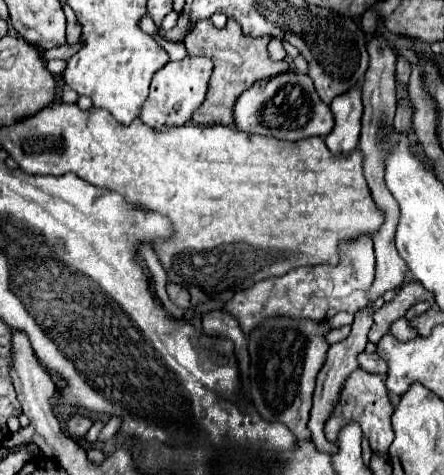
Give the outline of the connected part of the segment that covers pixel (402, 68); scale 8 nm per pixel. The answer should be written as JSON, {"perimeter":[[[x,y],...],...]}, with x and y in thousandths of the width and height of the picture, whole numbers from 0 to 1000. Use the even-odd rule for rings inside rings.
{"perimeter":[[[899,118],[894,122],[894,173],[917,177],[921,160],[926,160],[926,135],[921,135],[921,126],[912,126],[908,118]]]}

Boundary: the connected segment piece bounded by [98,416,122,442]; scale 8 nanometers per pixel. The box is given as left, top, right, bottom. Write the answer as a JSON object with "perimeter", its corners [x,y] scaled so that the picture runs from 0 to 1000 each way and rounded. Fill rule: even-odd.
{"perimeter":[[[250,878],[245,886],[236,893],[232,903],[227,905],[221,928],[239,931],[252,924],[273,897],[275,884],[270,878]]]}

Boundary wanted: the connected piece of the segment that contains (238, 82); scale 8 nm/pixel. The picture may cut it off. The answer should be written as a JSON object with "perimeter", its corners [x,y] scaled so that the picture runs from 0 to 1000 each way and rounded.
{"perimeter":[[[448,42],[448,51],[439,51],[435,67],[426,67],[426,76],[417,80],[417,101],[421,101],[421,118],[466,118],[471,126],[480,126],[484,143],[480,143],[480,160],[471,173],[471,194],[462,215],[453,219],[453,227],[435,240],[430,257],[435,261],[453,261],[453,265],[480,265],[480,261],[498,261],[498,265],[520,265],[525,261],[525,215],[574,173],[583,168],[606,168],[624,156],[637,156],[651,147],[651,131],[615,131],[601,114],[601,97],[588,93],[588,80],[556,80],[543,76],[543,59],[529,42],[511,42],[511,55],[502,63],[489,63],[475,55],[471,42]]]}

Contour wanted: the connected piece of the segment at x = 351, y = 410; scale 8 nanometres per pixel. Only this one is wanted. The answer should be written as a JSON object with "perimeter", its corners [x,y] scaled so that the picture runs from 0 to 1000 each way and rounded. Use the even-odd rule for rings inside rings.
{"perimeter":[[[800,779],[782,804],[777,804],[777,817],[773,817],[773,829],[768,829],[768,842],[755,859],[755,867],[745,872],[745,880],[736,884],[732,893],[732,914],[736,914],[736,926],[741,931],[759,931],[759,918],[768,909],[768,901],[791,884],[800,884],[813,905],[818,905],[818,918],[831,926],[836,935],[836,947],[845,956],[872,956],[876,952],[876,939],[890,922],[885,905],[881,905],[881,872],[885,872],[885,851],[876,842],[876,825],[867,817],[867,792],[863,787],[831,787],[822,779]]]}

